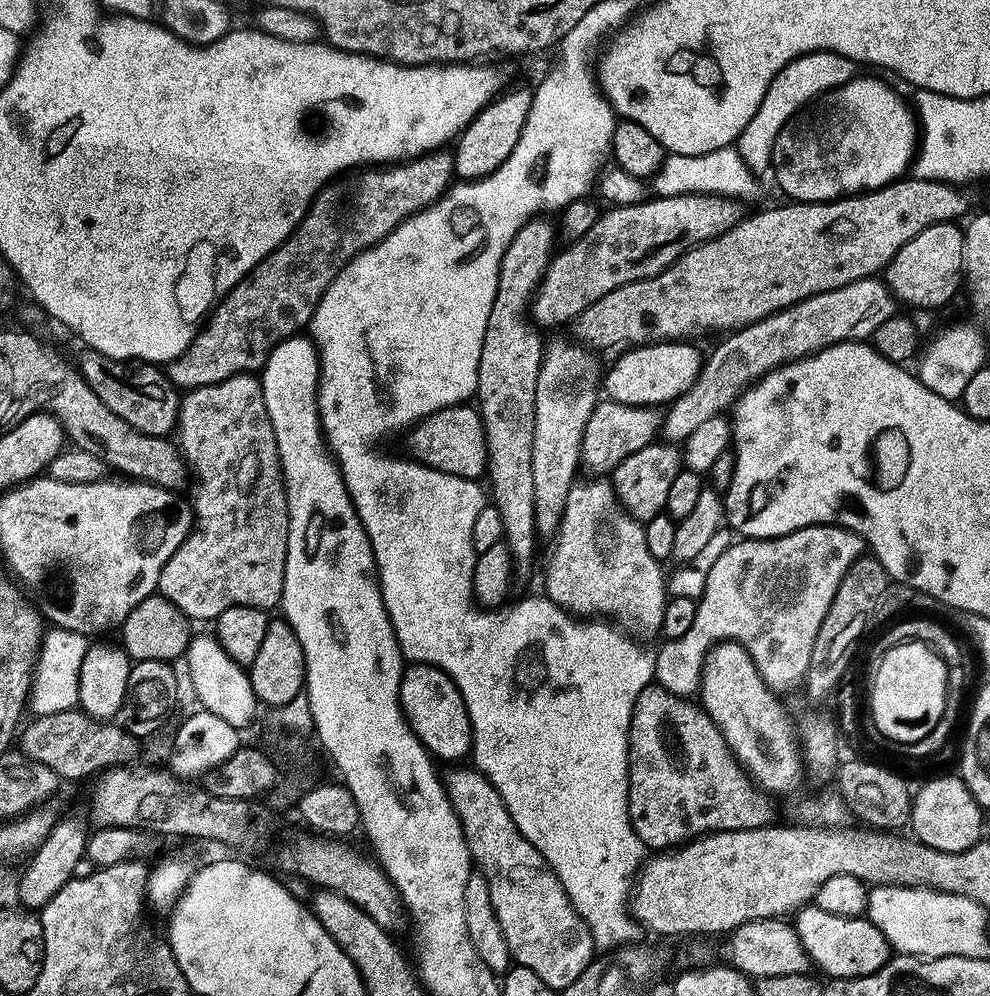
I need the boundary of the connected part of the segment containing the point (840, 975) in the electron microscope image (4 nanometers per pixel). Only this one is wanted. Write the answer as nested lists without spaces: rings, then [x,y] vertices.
[[[805,906],[795,913],[794,927],[807,952],[809,961],[837,980],[853,980],[855,976],[874,974],[890,959],[890,943],[882,929],[863,915],[839,916],[815,906]]]

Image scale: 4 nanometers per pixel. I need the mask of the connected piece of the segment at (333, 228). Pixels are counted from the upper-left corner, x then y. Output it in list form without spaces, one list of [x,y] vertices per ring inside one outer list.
[[[437,150],[391,166],[368,166],[325,184],[287,240],[222,297],[192,345],[167,365],[169,382],[189,390],[213,386],[240,373],[259,373],[274,348],[311,325],[322,294],[359,252],[385,240],[408,216],[430,207],[453,180],[453,153]]]

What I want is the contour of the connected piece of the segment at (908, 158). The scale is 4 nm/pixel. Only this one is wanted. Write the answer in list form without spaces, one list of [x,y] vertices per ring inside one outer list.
[[[872,76],[853,78],[831,93],[832,101],[824,112],[817,128],[812,128],[800,144],[808,153],[800,160],[796,168],[796,140],[789,134],[778,137],[773,148],[771,163],[776,168],[776,180],[785,192],[785,197],[796,202],[819,202],[822,200],[839,200],[843,197],[861,192],[875,192],[895,180],[901,179],[904,172],[913,167],[914,157],[918,151],[918,119],[911,107],[904,105],[904,100],[888,84],[875,80]]]

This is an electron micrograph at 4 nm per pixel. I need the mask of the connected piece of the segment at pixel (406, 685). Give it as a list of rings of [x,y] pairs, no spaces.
[[[409,663],[400,682],[400,706],[412,727],[412,733],[424,743],[437,761],[460,762],[472,751],[472,723],[458,686],[440,668],[432,664]]]

